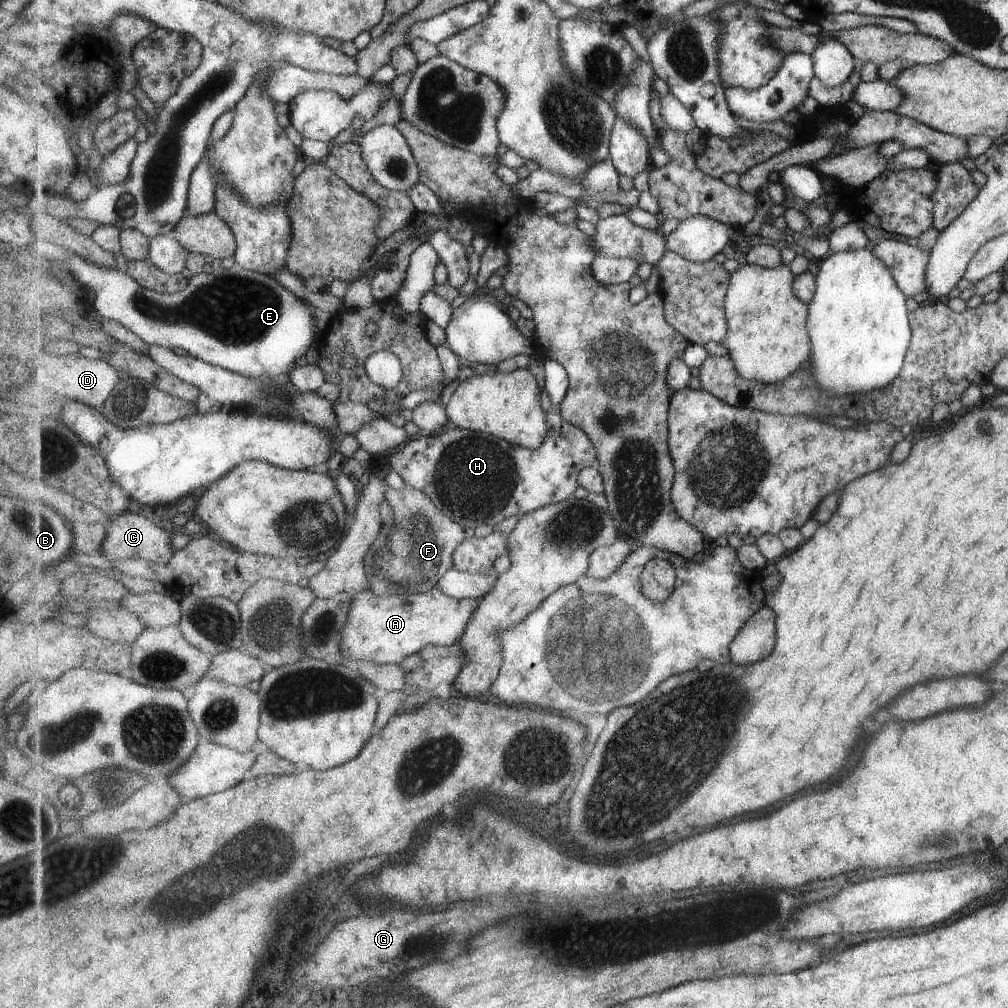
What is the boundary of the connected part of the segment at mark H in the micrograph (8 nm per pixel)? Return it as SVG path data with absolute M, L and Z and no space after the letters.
M553 407L548 412L548 435L543 446L537 450L512 445L492 434L471 432L450 425L442 433L424 434L408 442L404 448L389 457L392 470L399 474L404 484L425 492L445 516L465 529L475 529L482 524L490 524L494 528L509 516L524 516L538 508L566 501L580 486L580 472L593 466L597 460L598 452L591 438L581 428L565 420L558 407Z

